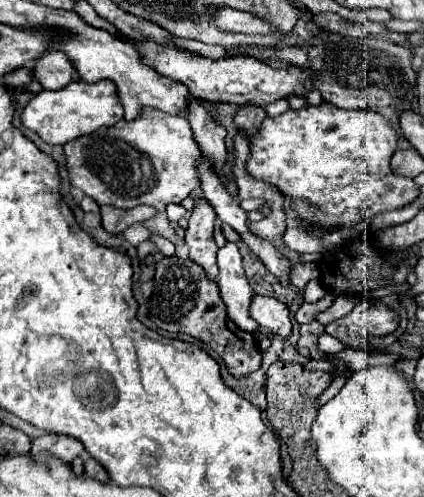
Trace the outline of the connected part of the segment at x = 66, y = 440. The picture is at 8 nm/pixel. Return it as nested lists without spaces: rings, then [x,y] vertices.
[[[58,435],[58,441],[56,441],[54,447],[50,449],[50,453],[52,453],[54,457],[62,459],[62,461],[68,463],[68,465],[70,465],[76,457],[80,457],[82,451],[84,451],[84,447],[82,447],[82,443],[80,443],[78,439],[74,439],[74,437],[62,437],[62,435]]]

